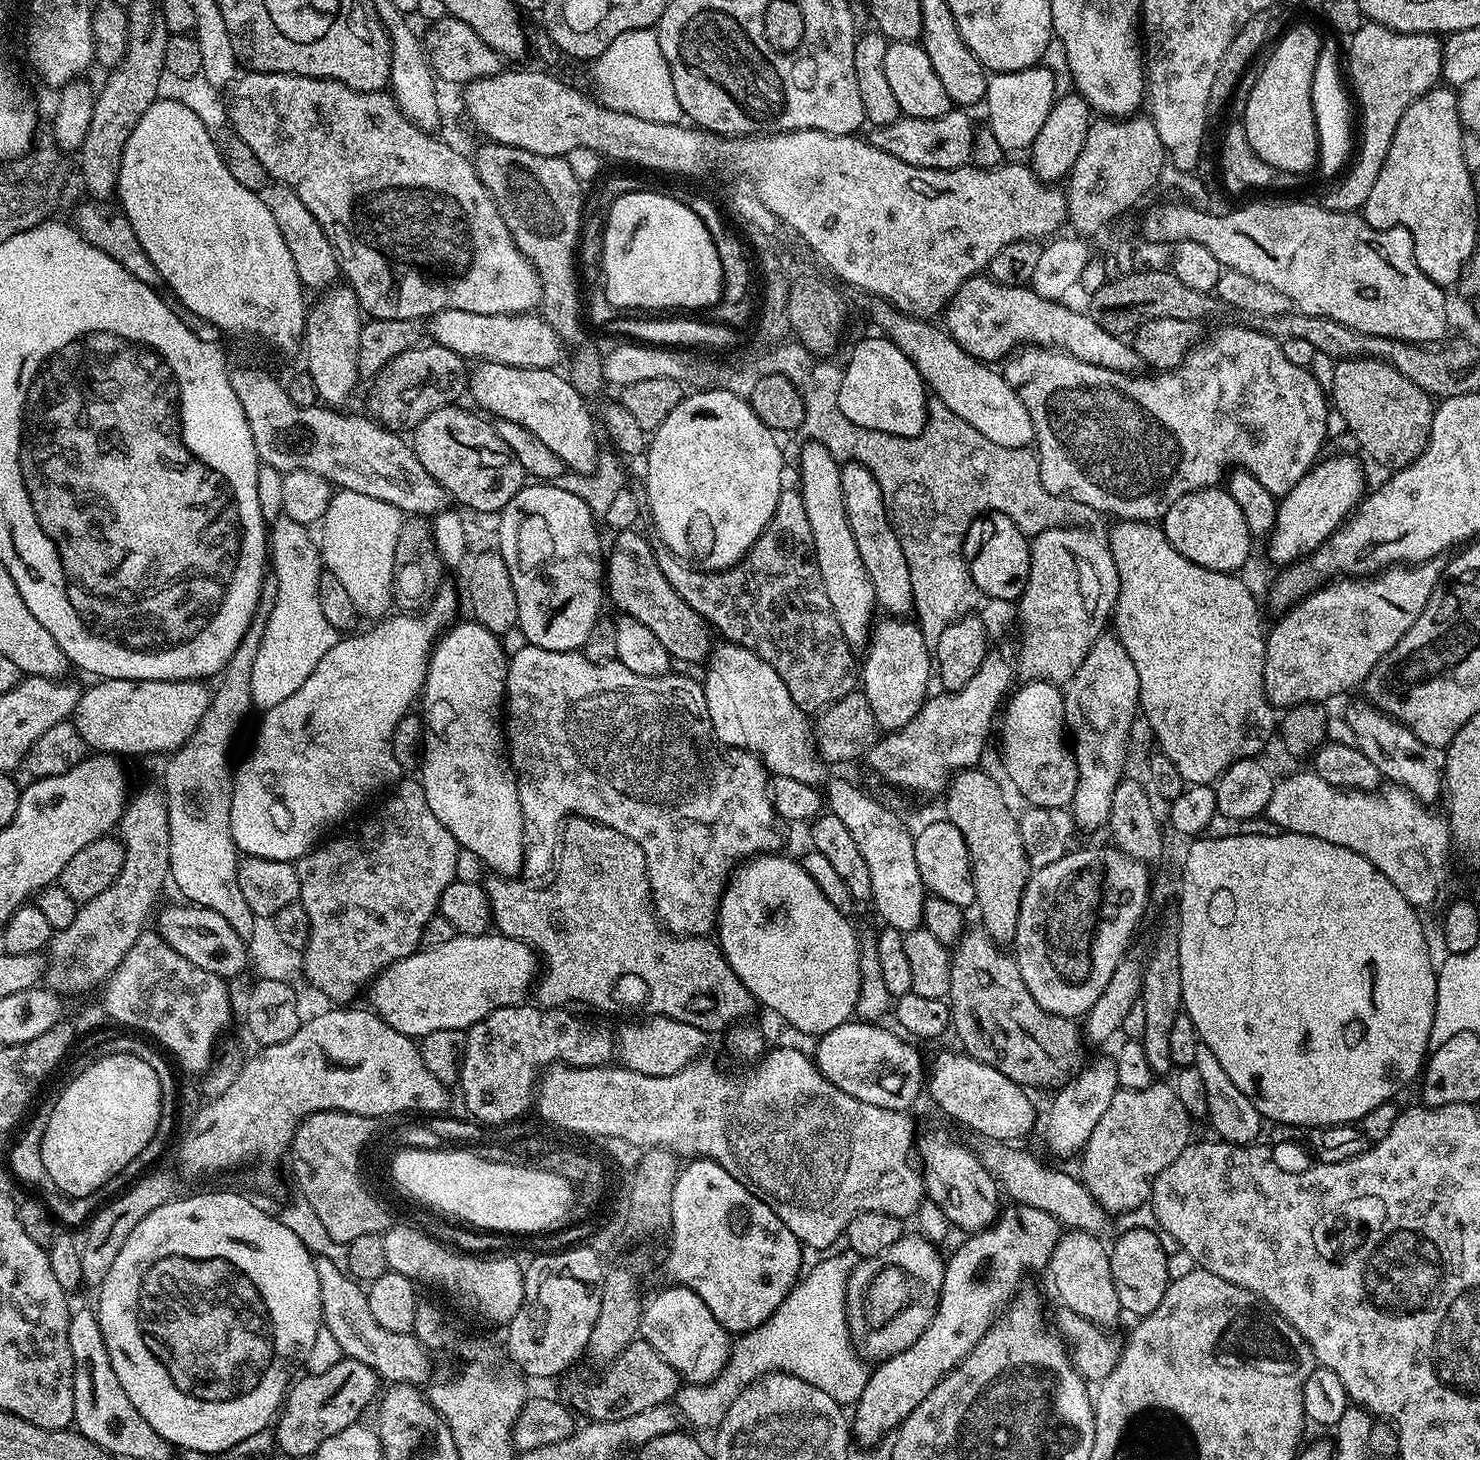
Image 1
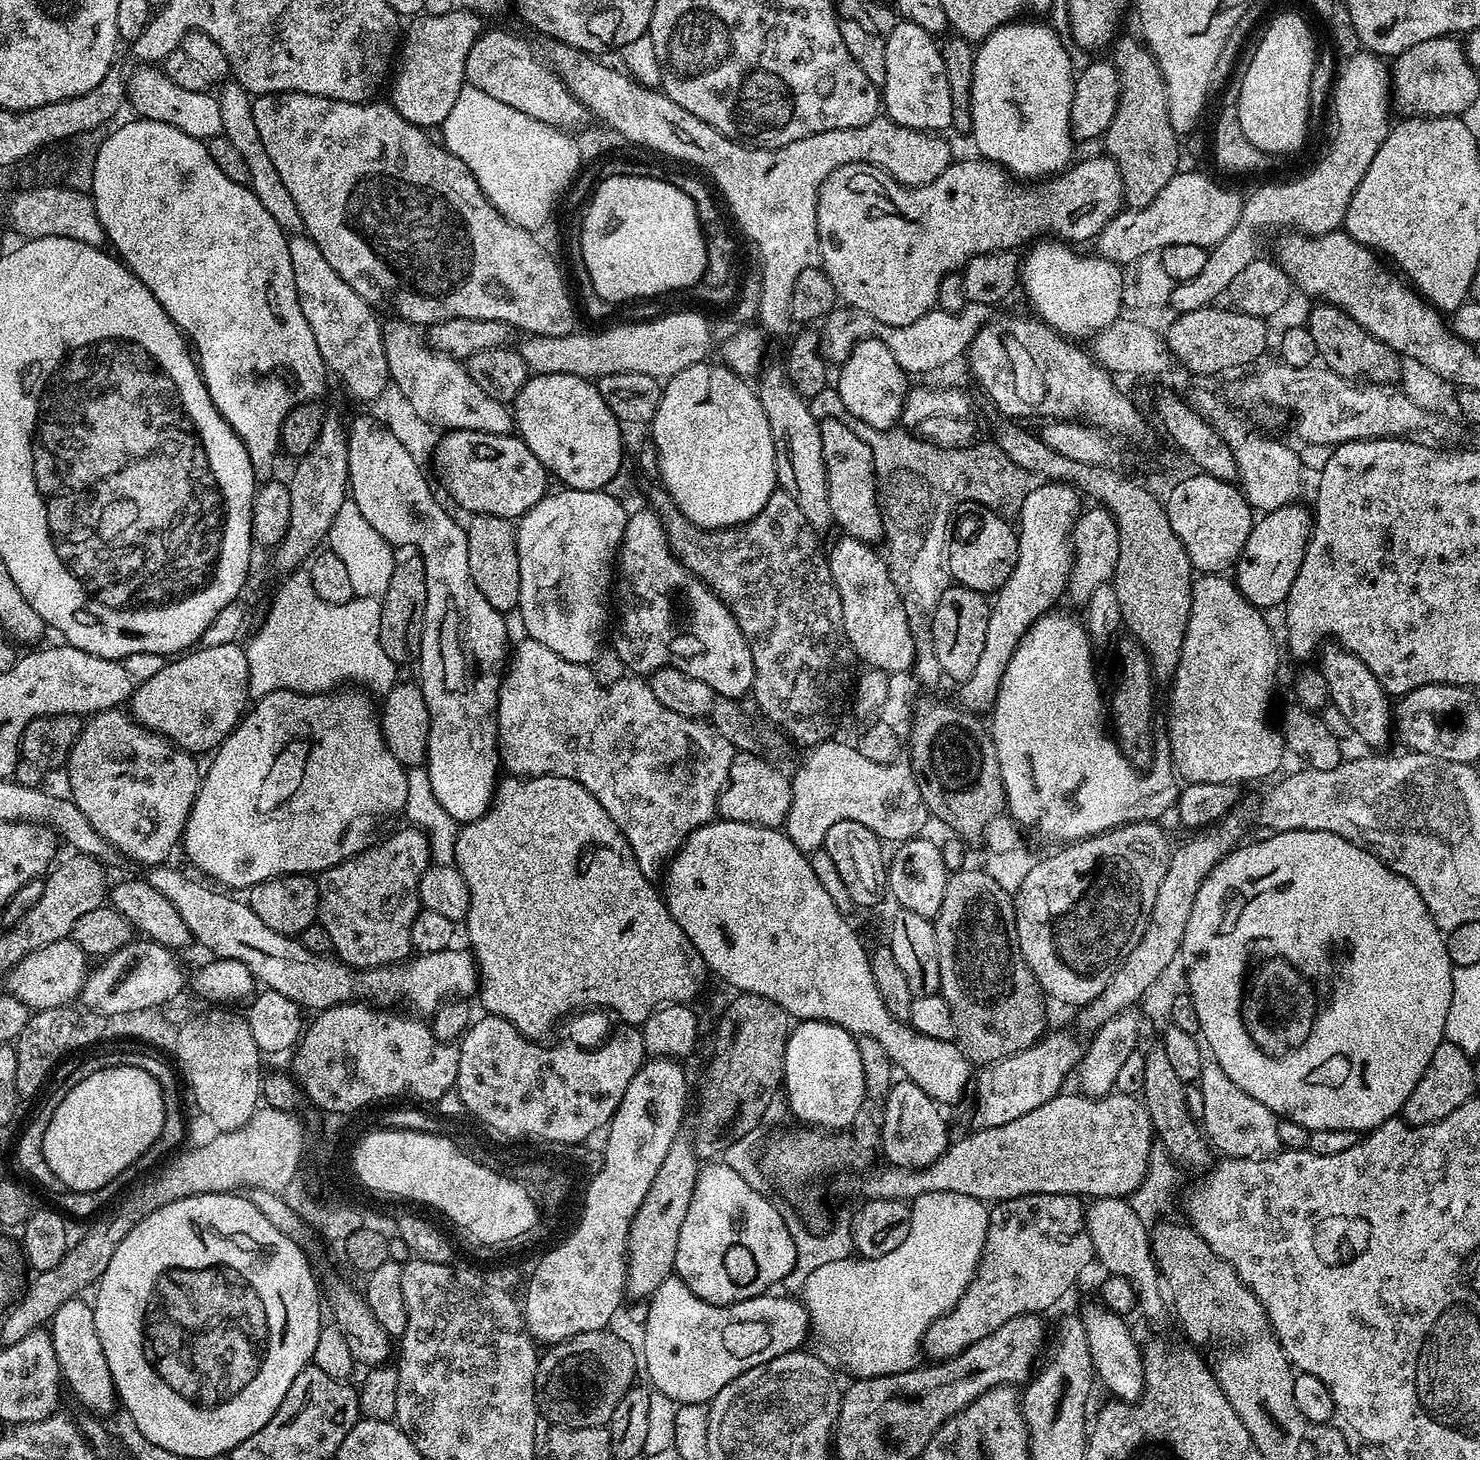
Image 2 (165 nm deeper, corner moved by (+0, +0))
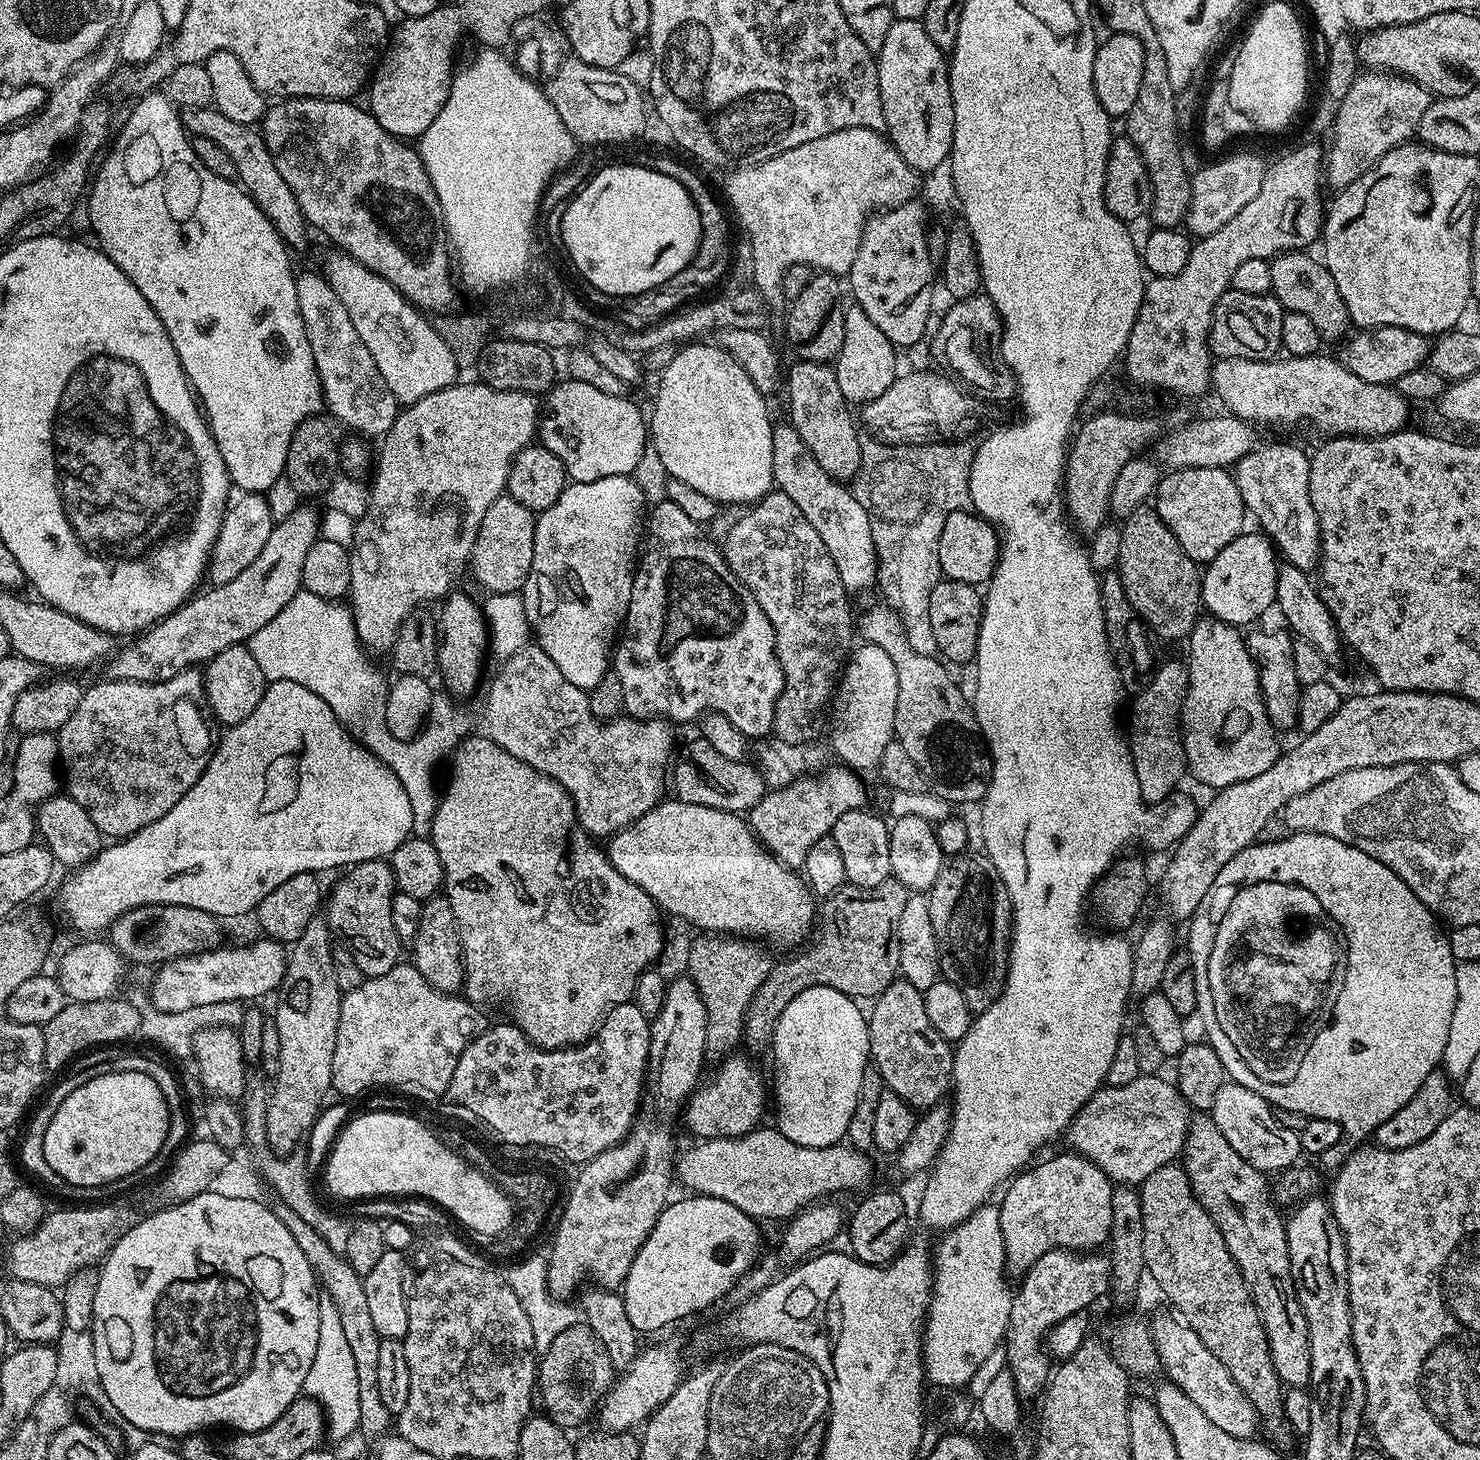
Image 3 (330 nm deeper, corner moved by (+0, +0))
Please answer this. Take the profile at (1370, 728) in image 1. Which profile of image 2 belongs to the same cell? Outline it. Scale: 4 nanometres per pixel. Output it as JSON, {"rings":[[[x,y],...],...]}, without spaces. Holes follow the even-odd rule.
{"rings":[[[1339,646],[1325,647],[1319,653],[1318,667],[1322,678],[1326,678],[1328,699],[1334,707],[1342,712],[1346,721],[1350,722],[1355,739],[1369,744],[1369,749],[1380,750],[1384,743],[1394,736],[1394,708],[1384,687],[1370,674],[1363,662],[1353,652],[1347,652]],[[1325,651],[1325,652],[1324,652]],[[1324,652],[1324,653],[1323,653]],[[1389,703],[1389,704],[1388,704]]]}

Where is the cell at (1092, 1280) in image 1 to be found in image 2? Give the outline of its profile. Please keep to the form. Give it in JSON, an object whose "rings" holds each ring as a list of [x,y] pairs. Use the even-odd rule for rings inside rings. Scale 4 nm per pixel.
{"rings":[[[1093,1302],[1078,1312],[1086,1330],[1086,1342],[1090,1346],[1090,1358],[1095,1375],[1108,1387],[1109,1397],[1135,1404],[1144,1392],[1144,1357],[1141,1345],[1136,1345],[1128,1320],[1111,1312],[1105,1304]]]}

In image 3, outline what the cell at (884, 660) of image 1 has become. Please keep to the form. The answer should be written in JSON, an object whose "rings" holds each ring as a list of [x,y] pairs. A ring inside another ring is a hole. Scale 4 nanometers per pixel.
{"rings":[[[791,422],[777,423],[772,429],[772,479],[775,487],[789,496],[794,506],[802,510],[802,514],[806,514],[806,522],[818,530],[818,538],[822,538],[826,550],[830,550],[834,566],[838,566],[838,578],[842,578],[842,586],[852,594],[871,584],[873,587],[877,583],[876,551],[870,518],[862,502],[858,502],[855,491],[818,466],[814,454],[810,454],[806,442],[802,442]]]}

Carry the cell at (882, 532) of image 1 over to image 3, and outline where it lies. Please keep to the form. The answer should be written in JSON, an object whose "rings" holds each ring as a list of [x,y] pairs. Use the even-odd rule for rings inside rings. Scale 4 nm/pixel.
{"rings":[[[797,359],[796,364],[787,365],[786,392],[788,388],[788,412],[790,422],[798,430],[802,442],[814,454],[814,460],[826,474],[835,480],[848,482],[855,477],[860,465],[862,436],[856,433],[857,421],[852,421],[848,400],[838,390],[836,369],[831,363],[819,364]]]}

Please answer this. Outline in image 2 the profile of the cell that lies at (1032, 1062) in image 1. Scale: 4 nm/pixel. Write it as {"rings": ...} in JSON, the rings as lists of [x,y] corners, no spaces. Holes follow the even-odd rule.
{"rings":[[[965,866],[949,875],[946,895],[942,897],[942,910],[938,910],[934,917],[934,927],[938,942],[939,995],[950,1002],[950,1014],[954,1014],[955,1043],[960,1045],[973,1065],[992,1064],[996,1060],[1018,1054],[1045,1035],[1046,997],[1019,950],[1013,897],[1006,890],[1000,889],[983,867]]]}

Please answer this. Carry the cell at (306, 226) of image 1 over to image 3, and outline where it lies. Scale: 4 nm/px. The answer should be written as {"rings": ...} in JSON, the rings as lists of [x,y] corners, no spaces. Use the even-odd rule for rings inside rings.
{"rings":[[[319,271],[299,273],[296,276],[296,289],[298,310],[314,354],[314,366],[320,375],[324,403],[327,411],[332,411],[331,419],[337,425],[345,424],[352,434],[383,437],[396,421],[398,401],[386,386],[386,378],[378,374],[378,366],[374,366],[374,358],[370,358],[366,342],[358,338],[358,330],[354,330],[354,322],[350,322],[346,306],[342,306],[338,294],[334,294]]]}

